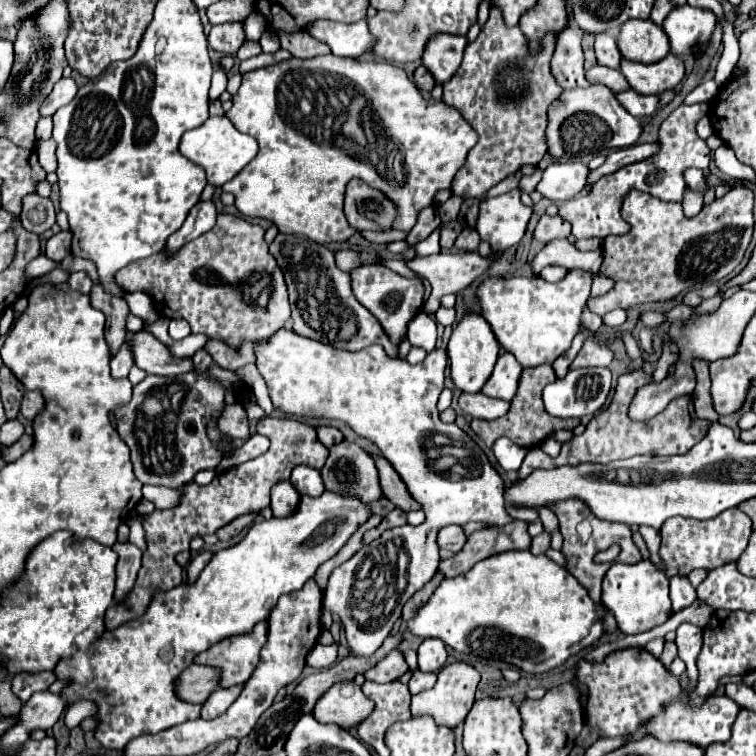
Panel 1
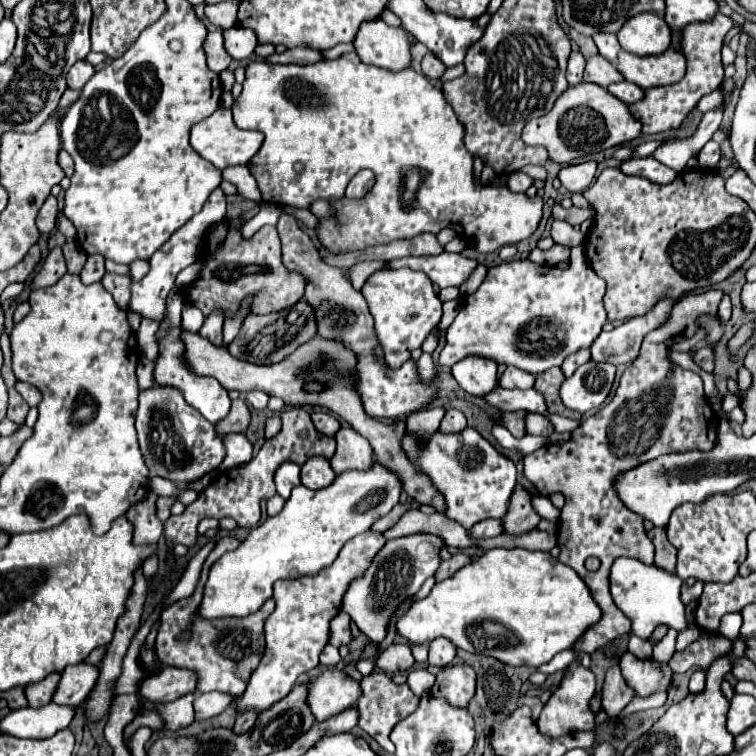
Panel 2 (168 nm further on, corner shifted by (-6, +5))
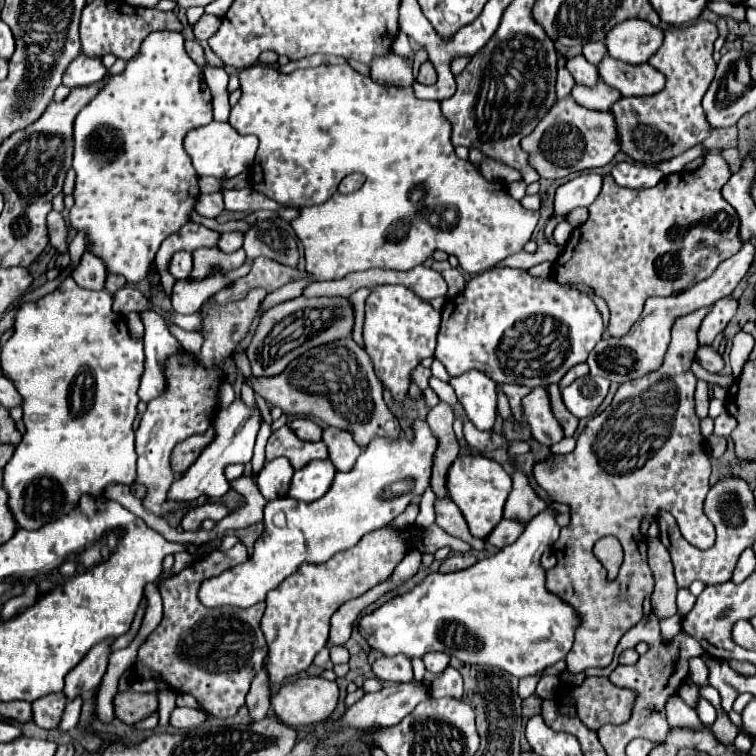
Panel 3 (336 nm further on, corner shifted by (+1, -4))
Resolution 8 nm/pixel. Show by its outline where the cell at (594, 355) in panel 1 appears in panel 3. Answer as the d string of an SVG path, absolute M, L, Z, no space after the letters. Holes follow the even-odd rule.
M744 242L742 250L738 254L734 254L732 258L724 260L716 268L716 272L710 278L706 278L704 282L698 282L690 290L684 290L682 294L676 294L676 296L666 296L666 298L652 296L652 298L648 298L638 324L632 326L632 330L626 336L622 336L622 338L604 336L596 344L596 348L588 356L590 374L592 376L598 374L598 376L608 378L610 382L622 384L622 382L628 382L632 378L640 378L650 370L656 370L662 364L664 352L666 352L668 342L670 342L670 330L672 330L676 318L680 318L684 314L690 314L690 312L694 312L702 306L712 306L716 300L730 296L732 290L736 288L736 284L748 272L748 266L752 264L752 258L754 258L754 246L750 242Z

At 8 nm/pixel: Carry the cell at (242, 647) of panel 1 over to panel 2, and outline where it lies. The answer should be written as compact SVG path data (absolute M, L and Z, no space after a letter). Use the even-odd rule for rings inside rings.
M223 537L219 539L219 545L209 553L199 585L195 593L189 599L179 599L171 605L167 605L161 613L159 621L159 631L155 639L155 653L163 665L169 667L179 667L179 669L189 669L197 675L197 691L199 693L209 693L209 691L221 691L231 697L241 697L243 691L247 689L249 677L259 665L265 649L265 637L263 637L263 625L265 619L273 613L273 599L267 599L263 607L247 617L219 617L219 619L203 619L199 615L199 605L203 599L203 587L207 581L207 573L211 565L227 551L233 551L241 545L237 537ZM189 631L191 637L185 641L181 639L181 633Z

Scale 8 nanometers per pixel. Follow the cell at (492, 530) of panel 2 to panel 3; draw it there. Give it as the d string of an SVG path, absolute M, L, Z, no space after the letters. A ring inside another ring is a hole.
M500 520L496 524L496 528L492 530L492 534L488 534L488 538L484 538L486 544L492 544L496 548L504 548L512 542L518 540L518 536L524 532L524 526L520 522L514 520Z

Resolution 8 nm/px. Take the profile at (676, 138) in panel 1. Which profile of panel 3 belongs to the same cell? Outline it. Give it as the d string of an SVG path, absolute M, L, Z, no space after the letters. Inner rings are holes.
M620 162L612 168L612 178L626 188L652 188L664 178L664 174L656 168L646 168L634 162Z

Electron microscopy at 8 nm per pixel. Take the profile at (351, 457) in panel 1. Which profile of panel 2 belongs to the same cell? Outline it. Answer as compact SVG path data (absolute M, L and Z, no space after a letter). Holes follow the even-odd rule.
M341 427L335 433L337 451L331 459L331 467L335 473L343 473L347 469L369 469L373 465L373 449L365 437L355 433L351 427Z

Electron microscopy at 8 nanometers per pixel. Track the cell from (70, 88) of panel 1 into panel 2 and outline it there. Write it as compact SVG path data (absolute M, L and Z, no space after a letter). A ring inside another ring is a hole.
M85 59L83 61L77 61L71 67L71 71L67 73L67 87L81 91L83 85L93 77L93 73L95 73L95 67L91 63L87 63Z

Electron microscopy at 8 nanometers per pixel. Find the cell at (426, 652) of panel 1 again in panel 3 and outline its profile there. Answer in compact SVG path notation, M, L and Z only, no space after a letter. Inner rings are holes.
M428 652L422 660L424 660L428 672L440 674L440 672L446 670L446 666L448 666L448 662L450 662L450 656L444 654L444 652Z

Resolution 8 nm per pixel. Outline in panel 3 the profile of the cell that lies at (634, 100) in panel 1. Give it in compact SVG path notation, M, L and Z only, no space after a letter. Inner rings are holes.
M600 80L592 88L576 84L574 90L572 90L572 98L580 106L588 106L588 108L594 108L594 110L610 110L612 104L622 98L622 94L616 88L610 88L606 82Z

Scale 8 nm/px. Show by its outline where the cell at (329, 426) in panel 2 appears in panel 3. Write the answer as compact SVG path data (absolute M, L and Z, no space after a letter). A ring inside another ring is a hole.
M294 418L290 422L290 428L296 432L296 436L300 440L308 440L308 442L322 440L322 428L316 422L312 422L310 418Z

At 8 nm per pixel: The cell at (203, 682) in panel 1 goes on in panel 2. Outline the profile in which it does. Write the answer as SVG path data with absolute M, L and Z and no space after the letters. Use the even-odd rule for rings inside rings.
M163 667L161 673L143 681L137 695L151 703L171 703L191 691L195 691L195 673L187 669Z

